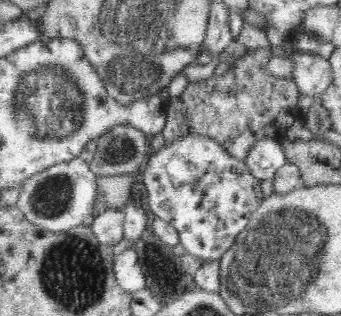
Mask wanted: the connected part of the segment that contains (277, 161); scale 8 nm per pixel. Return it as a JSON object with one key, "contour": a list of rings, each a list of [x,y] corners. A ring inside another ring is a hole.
{"contour":[[[263,139],[249,151],[246,165],[250,173],[262,182],[271,180],[277,169],[286,163],[280,141],[275,139]]]}

